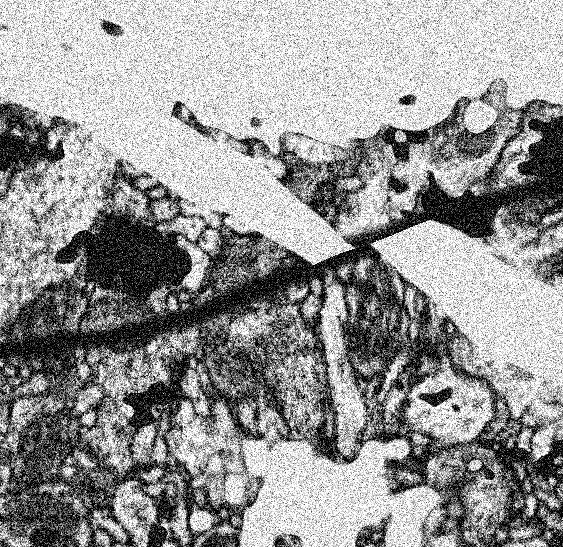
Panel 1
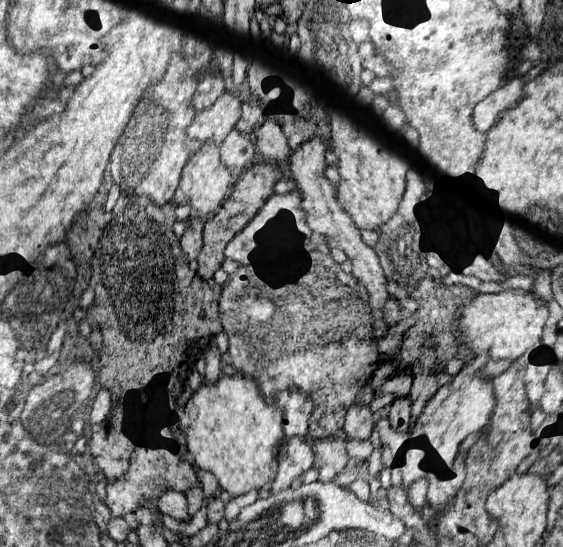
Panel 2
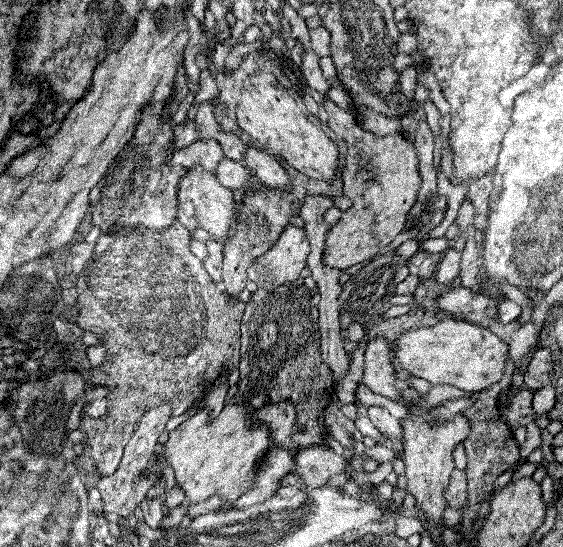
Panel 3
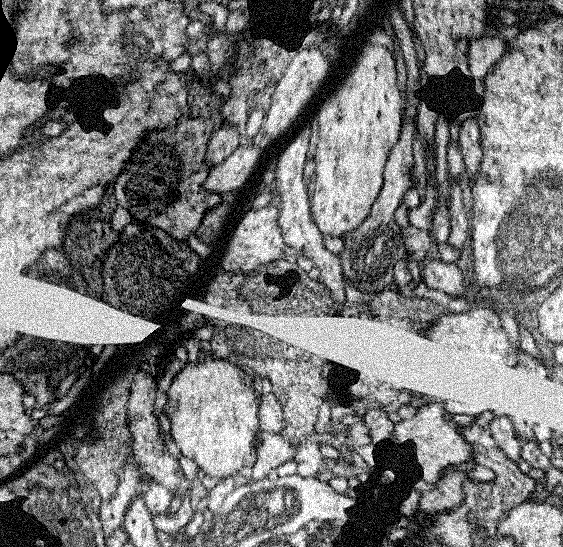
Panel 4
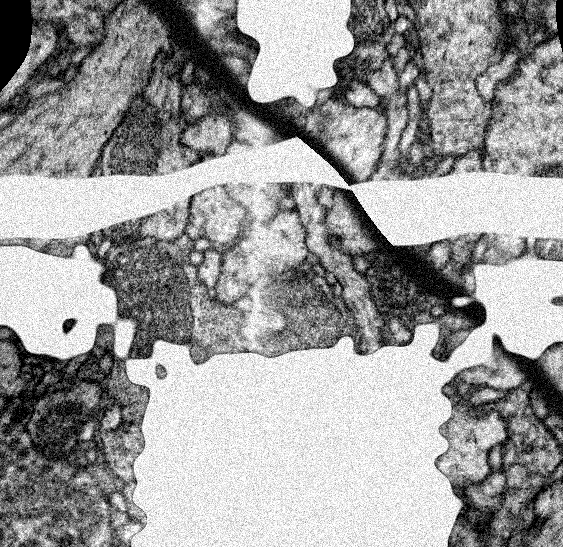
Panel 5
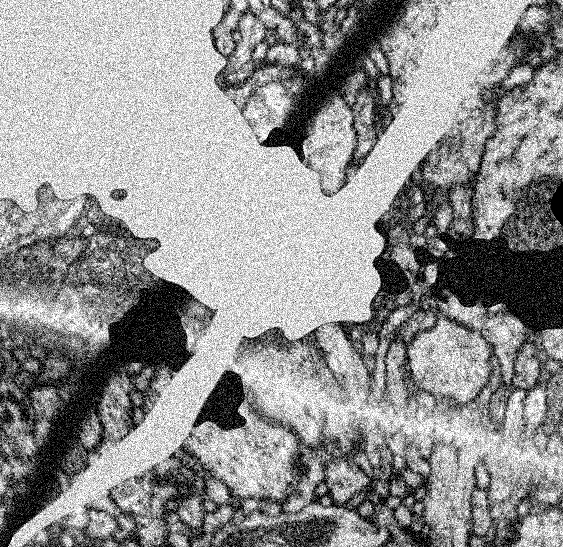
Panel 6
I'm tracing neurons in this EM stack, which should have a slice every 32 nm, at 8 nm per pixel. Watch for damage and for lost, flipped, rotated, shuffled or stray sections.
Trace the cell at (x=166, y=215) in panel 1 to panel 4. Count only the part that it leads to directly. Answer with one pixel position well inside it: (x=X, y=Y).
(x=224, y=142)

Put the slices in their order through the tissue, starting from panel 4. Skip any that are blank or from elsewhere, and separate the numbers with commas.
4, 2, 5, 3, 6, 1

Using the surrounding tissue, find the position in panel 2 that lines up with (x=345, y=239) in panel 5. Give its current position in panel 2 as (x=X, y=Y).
(x=354, y=216)

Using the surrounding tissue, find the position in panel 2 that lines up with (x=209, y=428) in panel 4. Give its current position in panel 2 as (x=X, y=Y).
(x=227, y=443)

